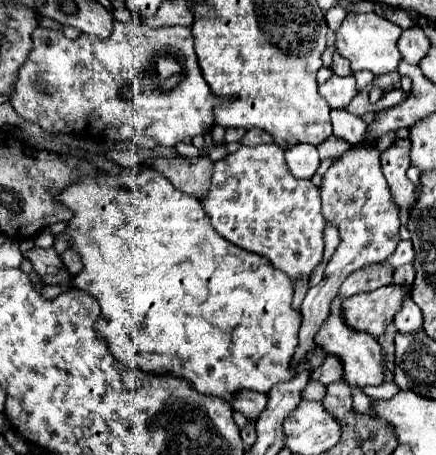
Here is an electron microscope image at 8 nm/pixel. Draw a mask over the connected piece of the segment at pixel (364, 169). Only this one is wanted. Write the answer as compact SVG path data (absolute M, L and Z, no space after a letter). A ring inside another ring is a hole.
M369 146L359 150L349 149L345 155L335 159L327 169L321 183L323 197L323 215L329 223L339 229L339 245L325 267L323 281L309 289L303 299L301 313L303 323L299 327L299 347L295 349L291 365L301 365L307 361L311 349L315 347L313 337L325 323L331 313L331 301L335 299L341 283L357 269L363 269L371 263L381 263L397 247L399 239L399 207L395 205L389 185L381 173L380 154L375 147Z

